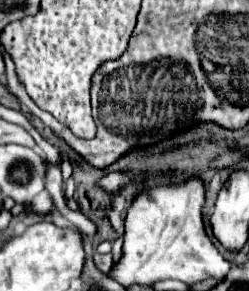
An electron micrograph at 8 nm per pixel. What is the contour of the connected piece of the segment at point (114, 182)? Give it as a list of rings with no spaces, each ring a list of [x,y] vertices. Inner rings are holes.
[[[114,172],[114,174],[104,176],[104,178],[100,180],[100,186],[102,186],[106,192],[114,192],[114,190],[120,190],[122,186],[126,186],[126,182],[128,182],[128,178],[126,178],[124,174]]]

